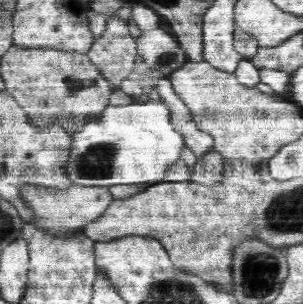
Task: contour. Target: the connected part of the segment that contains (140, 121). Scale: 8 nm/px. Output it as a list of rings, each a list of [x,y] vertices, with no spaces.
[[[160,101],[108,104],[95,117],[68,132],[65,179],[82,187],[135,187],[162,182],[168,167],[180,159],[183,139],[174,132],[167,107]]]

